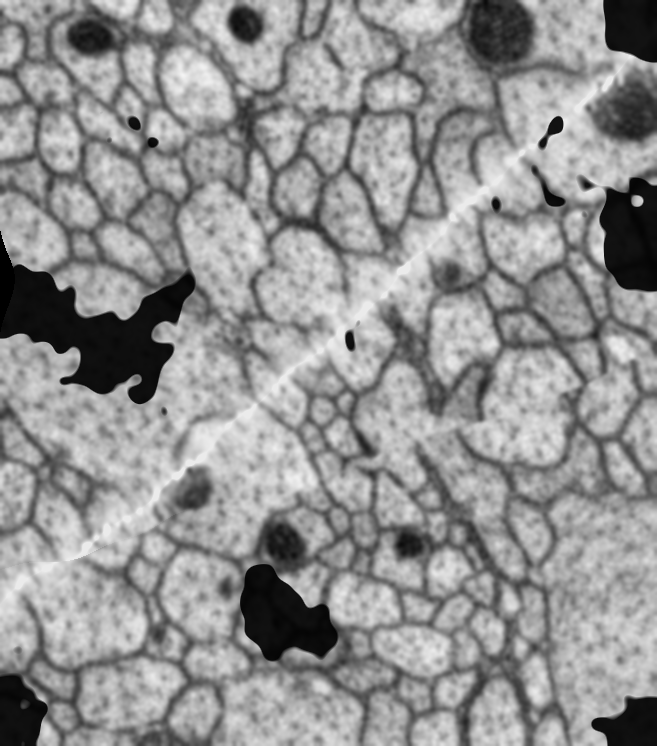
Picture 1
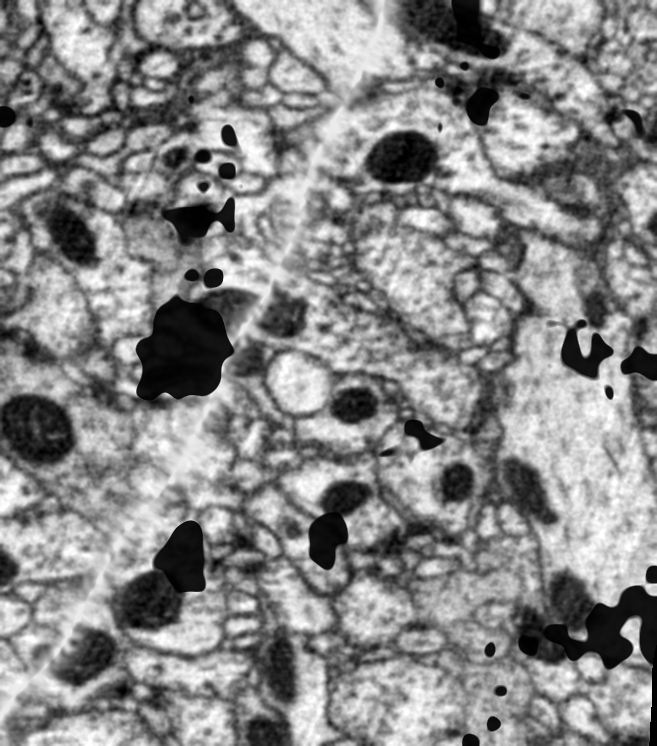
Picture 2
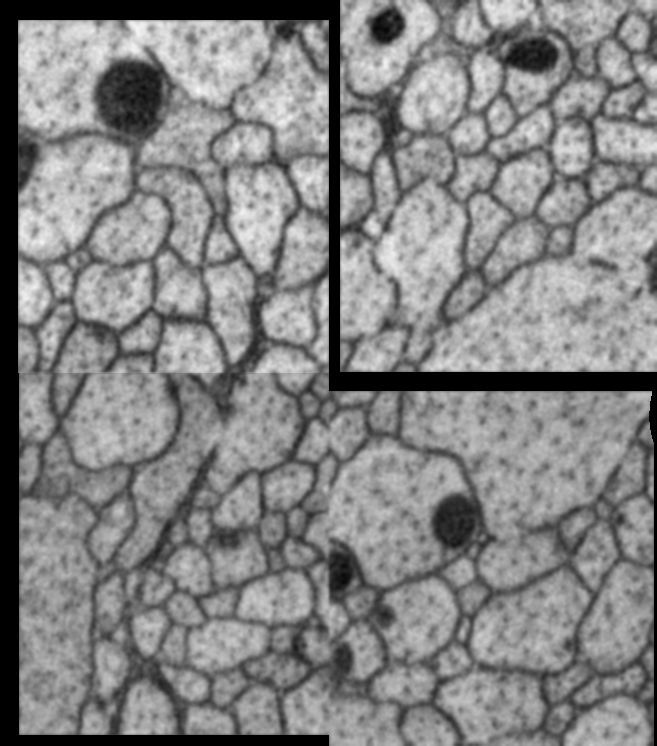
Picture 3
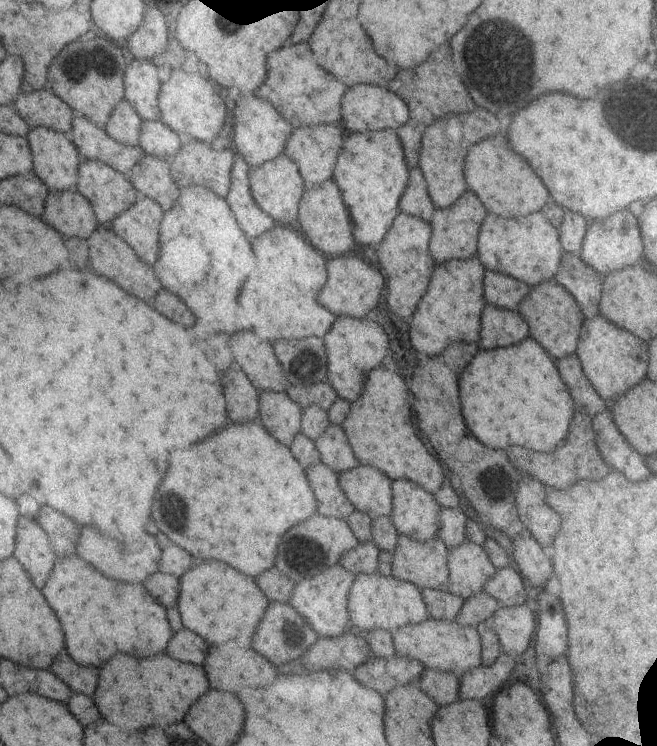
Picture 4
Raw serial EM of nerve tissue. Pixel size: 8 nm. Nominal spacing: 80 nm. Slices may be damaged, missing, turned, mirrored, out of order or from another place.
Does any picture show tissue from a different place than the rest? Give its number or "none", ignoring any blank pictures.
2

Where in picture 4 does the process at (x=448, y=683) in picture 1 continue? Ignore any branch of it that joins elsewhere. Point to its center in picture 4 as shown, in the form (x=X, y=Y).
(x=478, y=682)

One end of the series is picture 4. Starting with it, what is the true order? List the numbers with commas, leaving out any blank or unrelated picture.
4, 3, 1

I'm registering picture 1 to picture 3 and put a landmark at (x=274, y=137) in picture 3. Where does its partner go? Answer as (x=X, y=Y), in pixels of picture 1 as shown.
(x=361, y=90)

